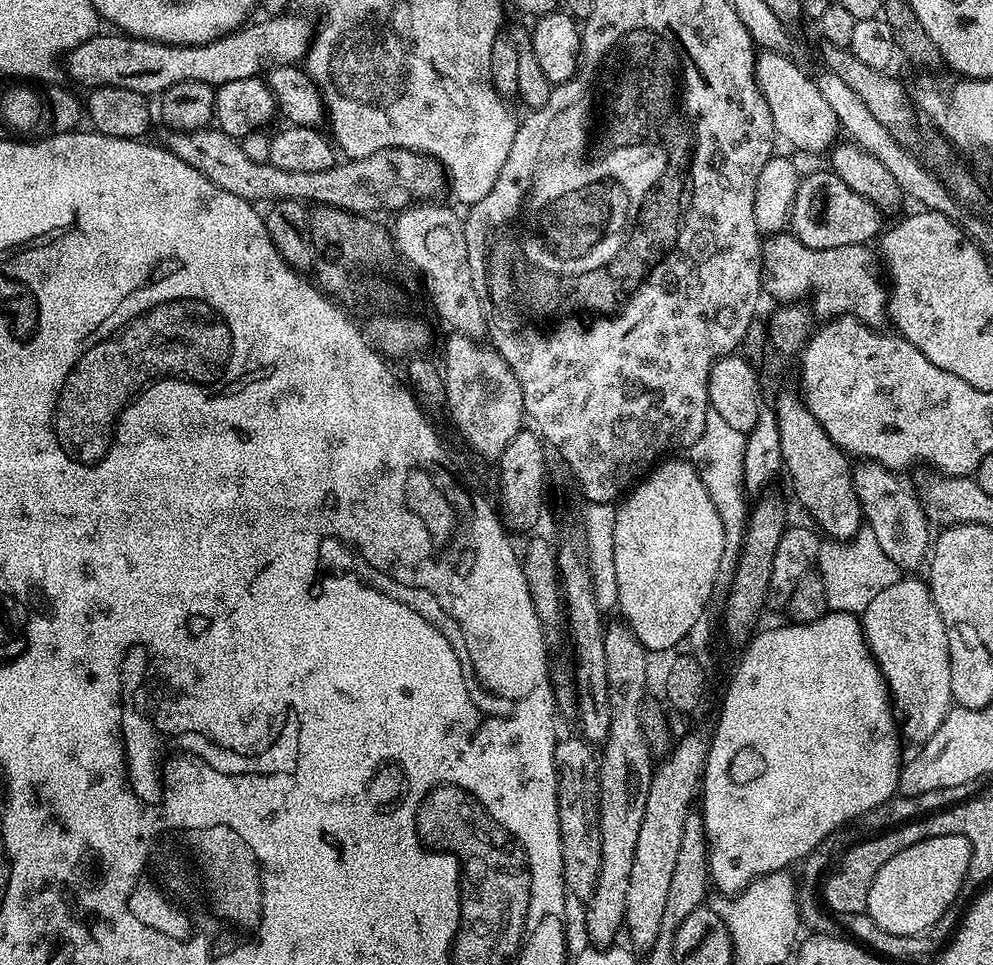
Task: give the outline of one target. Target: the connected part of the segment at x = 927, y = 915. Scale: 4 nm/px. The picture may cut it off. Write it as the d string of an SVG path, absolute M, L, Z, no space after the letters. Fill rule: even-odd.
M966 837L926 838L906 850L897 852L894 858L890 858L890 862L886 862L886 866L882 866L882 870L878 870L878 874L874 878L874 886L870 886L866 915L874 922L878 922L878 926L882 926L882 930L890 930L890 934L909 936L924 932L930 926L934 926L934 922L938 922L938 918L942 918L942 914L948 908L957 903L956 895L958 897L961 895L968 878L970 865L972 865L972 843Z

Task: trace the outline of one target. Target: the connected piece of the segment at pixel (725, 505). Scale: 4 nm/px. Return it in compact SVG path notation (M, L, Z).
M711 410L706 414L704 432L690 445L690 463L702 478L702 486L710 494L714 502L714 510L718 510L718 518L722 518L724 527L724 554L721 569L733 567L733 558L739 557L744 544L744 532L749 519L750 506L744 502L746 485L744 482L744 438L745 433L734 430L718 414Z

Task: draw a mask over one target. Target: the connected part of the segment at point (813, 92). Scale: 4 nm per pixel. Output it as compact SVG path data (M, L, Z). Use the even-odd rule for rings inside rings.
M761 51L757 55L755 64L755 80L759 86L759 92L766 98L772 124L775 126L777 135L783 138L794 147L804 151L816 154L825 150L829 151L835 143L836 134L839 135L840 127L837 122L837 115L834 114L833 107L830 102L822 96L822 92L818 90L815 79L810 75L806 76L805 72L787 55L779 52Z

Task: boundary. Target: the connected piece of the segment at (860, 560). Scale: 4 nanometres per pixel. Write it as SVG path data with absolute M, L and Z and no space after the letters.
M866 526L860 527L849 541L823 543L816 570L823 578L829 611L855 616L870 606L875 595L892 586L902 576L901 569L884 554L874 532Z

